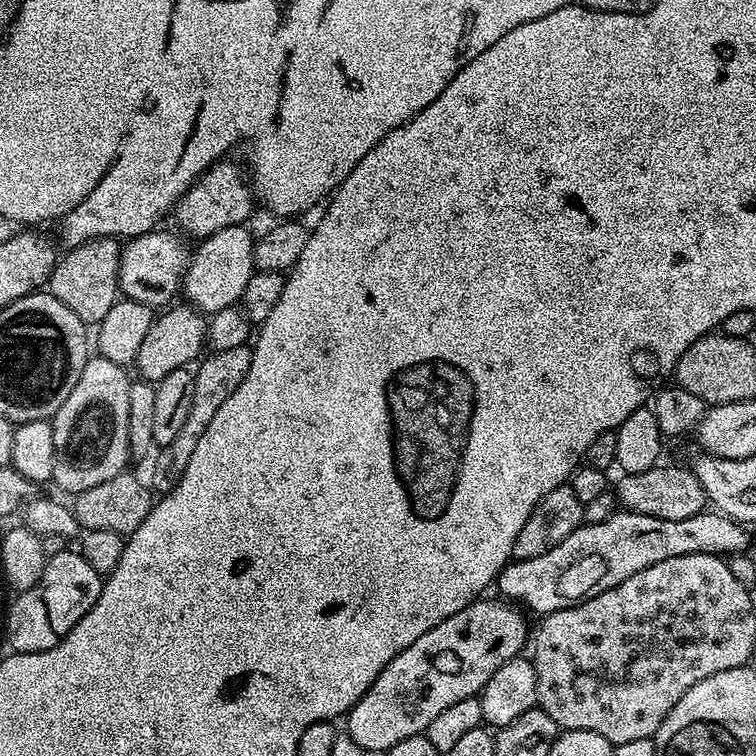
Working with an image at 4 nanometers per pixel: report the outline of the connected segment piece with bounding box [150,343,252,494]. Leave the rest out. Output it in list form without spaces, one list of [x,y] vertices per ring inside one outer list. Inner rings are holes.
[[[245,343],[231,347],[230,350],[209,351],[195,365],[194,398],[190,402],[190,414],[186,418],[186,423],[182,425],[182,430],[178,430],[174,442],[163,445],[157,451],[160,453],[157,454],[156,461],[152,464],[152,480],[150,479],[150,488],[153,493],[172,492],[174,486],[178,486],[186,465],[190,462],[190,457],[194,455],[194,446],[198,446],[198,438],[202,438],[202,434],[206,434],[206,426],[210,426],[214,414],[218,414],[222,402],[226,402],[226,398],[230,398],[230,394],[234,394],[234,390],[238,390],[238,386],[242,386],[242,378],[246,378],[251,361],[252,349]]]

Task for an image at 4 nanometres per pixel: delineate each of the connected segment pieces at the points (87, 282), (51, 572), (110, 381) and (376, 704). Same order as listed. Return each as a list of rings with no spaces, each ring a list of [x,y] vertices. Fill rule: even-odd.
[[[107,236],[82,242],[82,246],[77,248],[67,249],[56,261],[46,285],[47,291],[51,292],[54,298],[58,298],[62,306],[70,306],[70,310],[74,310],[74,314],[78,314],[78,318],[84,321],[85,325],[99,324],[102,318],[106,318],[110,306],[114,306],[118,299],[121,247],[119,239]]]
[[[69,550],[47,557],[42,578],[38,578],[38,582],[30,586],[30,590],[19,593],[15,597],[17,600],[8,608],[9,649],[12,652],[41,652],[58,646],[64,635],[91,610],[94,602],[98,602],[101,583],[102,577],[96,573],[94,566],[90,566],[90,562],[86,562],[86,558],[80,555],[79,551]]]
[[[96,354],[88,359],[82,370],[82,378],[74,382],[74,390],[70,390],[70,398],[62,402],[50,423],[54,430],[54,474],[53,485],[57,484],[64,492],[79,494],[90,490],[90,486],[102,486],[102,482],[110,482],[119,472],[129,467],[128,431],[130,430],[130,386],[132,380],[127,376],[125,365],[110,362],[106,357]]]
[[[500,598],[488,599],[475,600],[470,606],[466,606],[466,610],[458,610],[458,614],[446,618],[446,622],[438,622],[434,630],[422,634],[418,642],[406,646],[402,654],[398,654],[384,667],[382,674],[374,678],[370,690],[366,690],[366,694],[362,694],[362,698],[358,698],[356,705],[346,714],[346,733],[354,743],[368,751],[380,751],[384,754],[388,749],[398,746],[402,738],[427,733],[430,722],[434,722],[434,718],[438,718],[442,710],[454,706],[454,702],[462,702],[462,698],[479,697],[486,682],[490,682],[494,670],[498,670],[498,666],[506,666],[506,662],[517,659],[523,653],[520,651],[523,650],[524,643],[525,648],[529,643],[530,628],[528,632],[528,624],[519,612],[520,608]]]

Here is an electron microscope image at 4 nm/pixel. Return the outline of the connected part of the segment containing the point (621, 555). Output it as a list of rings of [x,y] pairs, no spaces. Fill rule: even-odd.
[[[616,510],[604,522],[583,524],[569,538],[560,542],[558,546],[541,557],[526,560],[511,561],[497,576],[496,588],[505,599],[523,604],[545,616],[560,609],[569,608],[590,597],[604,593],[616,585],[620,585],[626,578],[632,577],[646,566],[656,562],[666,561],[668,558],[684,557],[686,554],[710,553],[712,555],[729,556],[745,553],[750,540],[743,525],[714,510],[705,510],[696,515],[680,520],[664,520],[652,518],[647,514]]]

